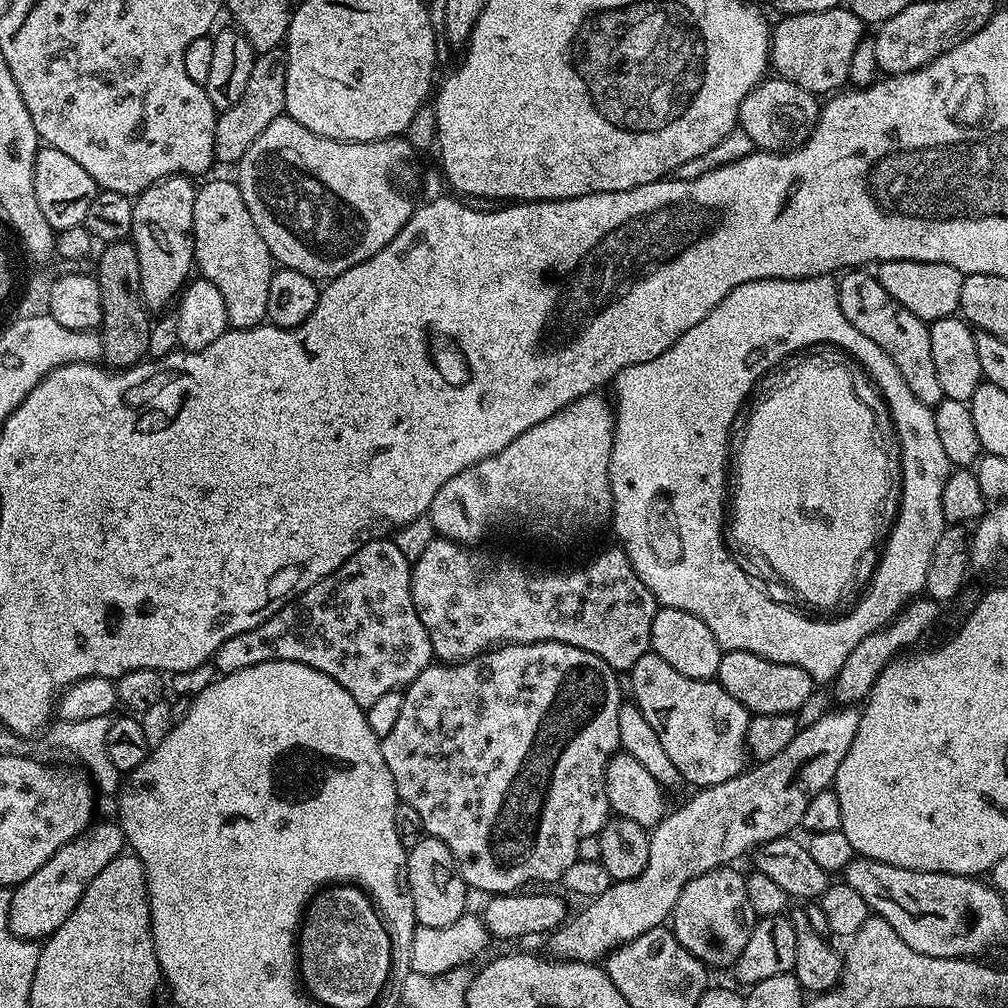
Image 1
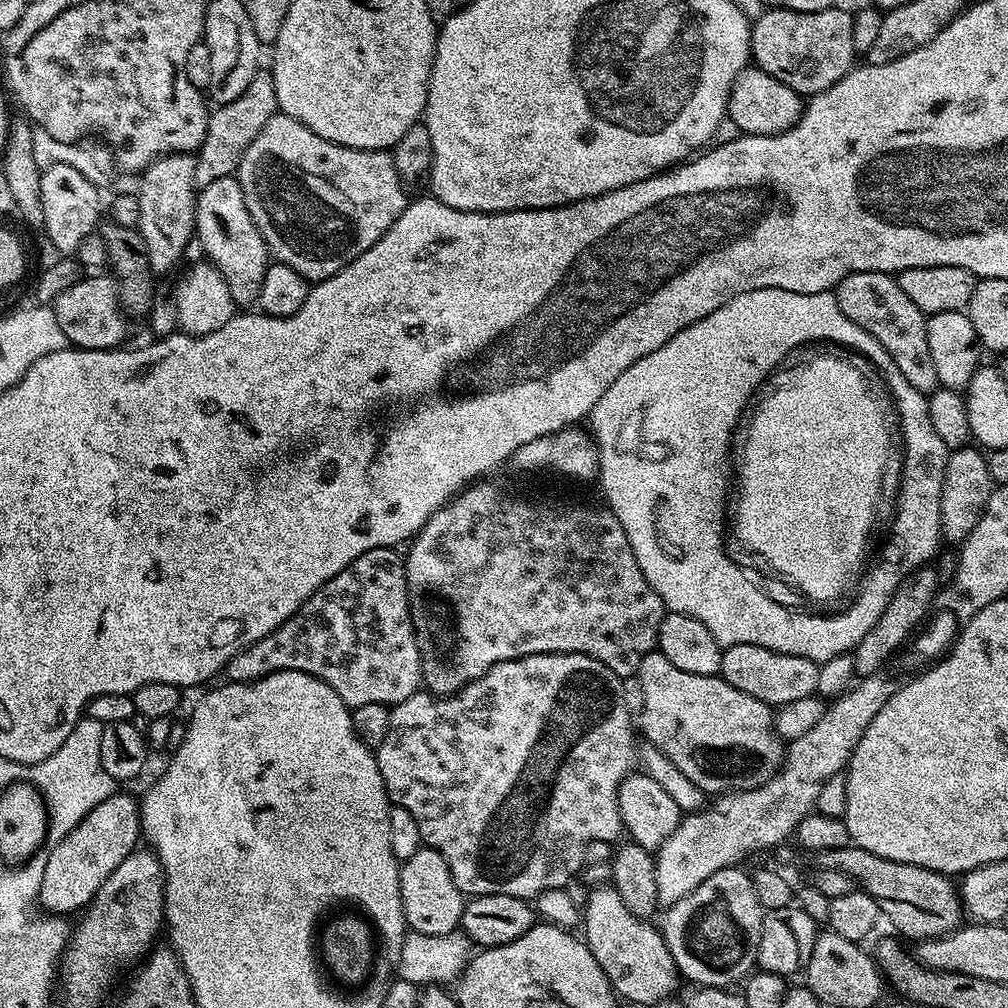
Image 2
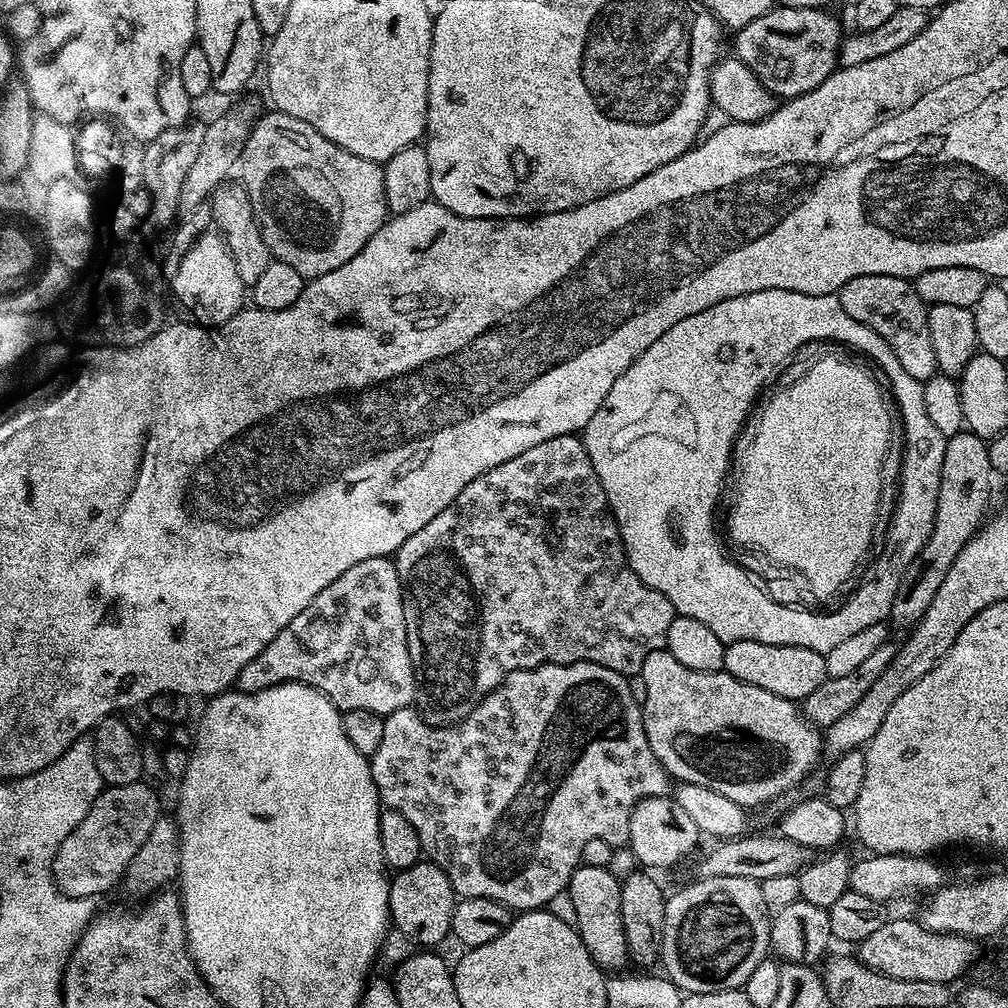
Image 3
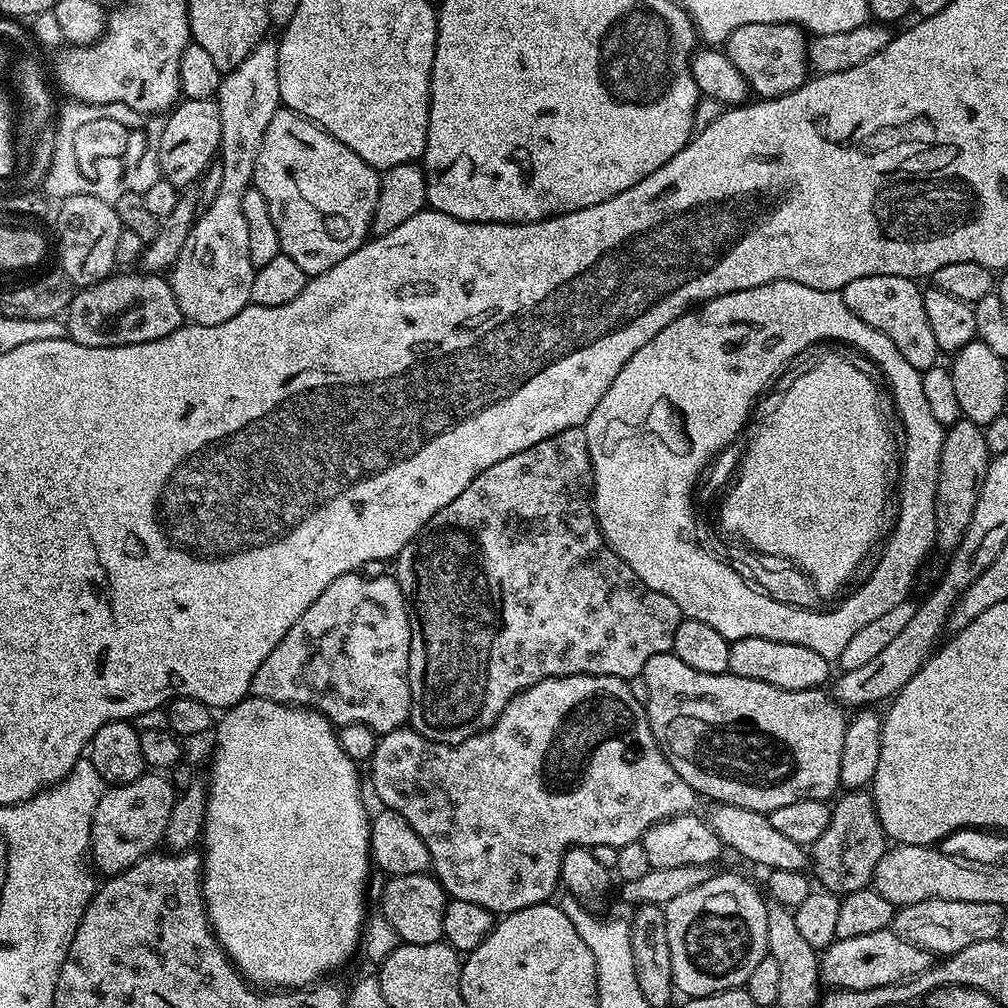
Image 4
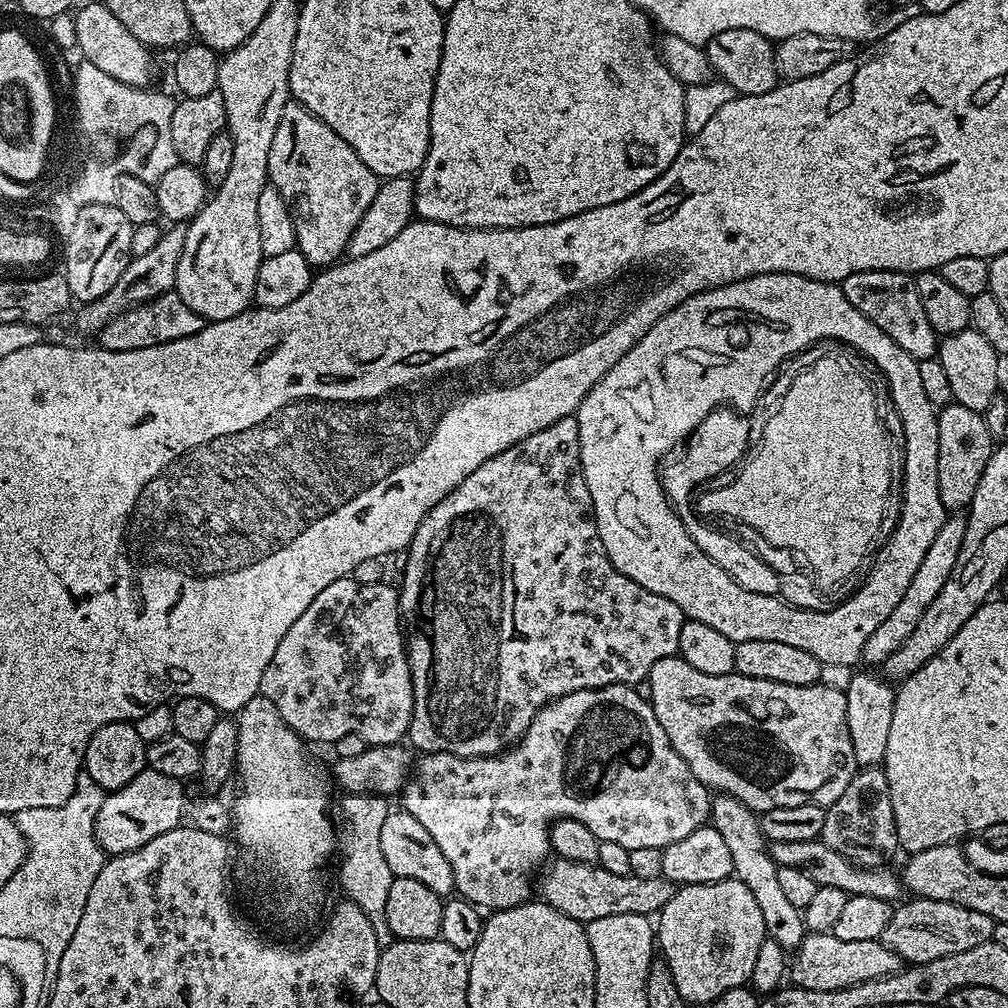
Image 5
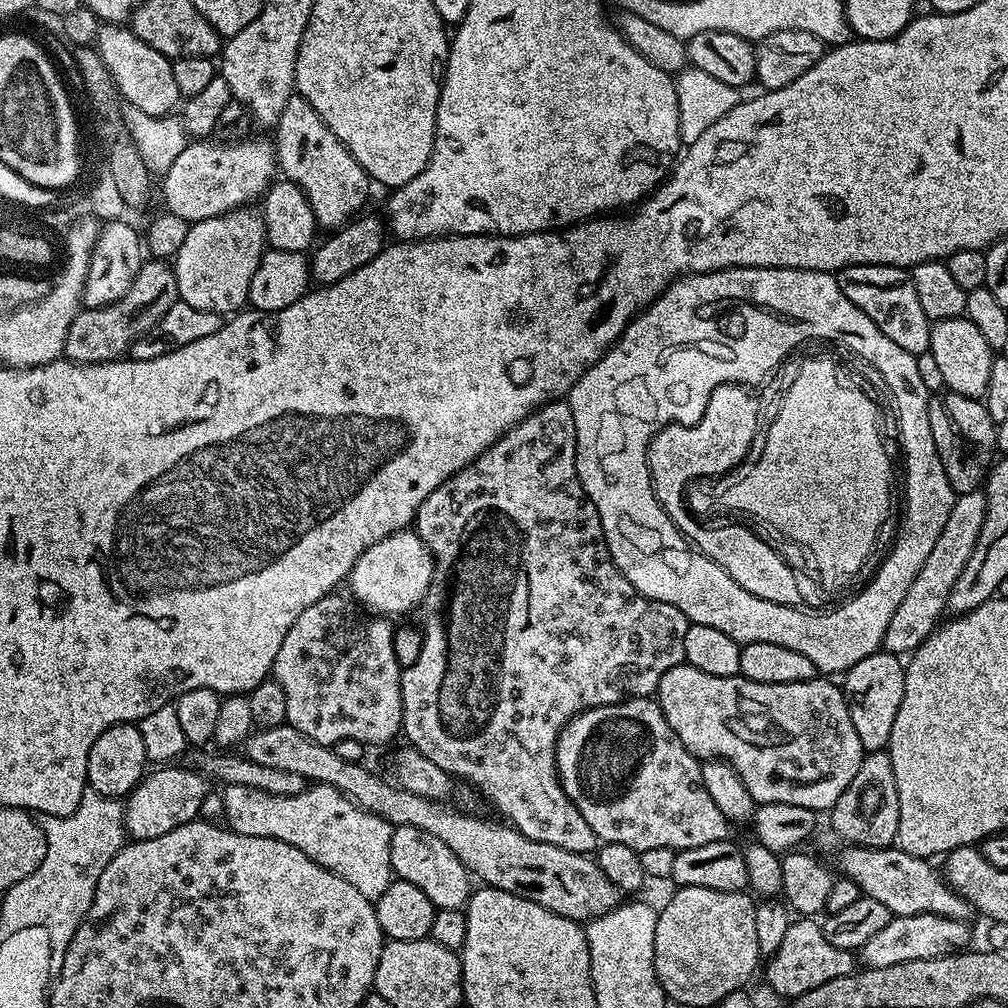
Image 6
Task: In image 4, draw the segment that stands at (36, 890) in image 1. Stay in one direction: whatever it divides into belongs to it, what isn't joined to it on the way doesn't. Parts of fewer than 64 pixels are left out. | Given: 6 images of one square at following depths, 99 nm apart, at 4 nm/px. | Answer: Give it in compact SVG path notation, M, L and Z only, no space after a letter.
M156 770L145 771L129 784L109 787L98 802L92 819L90 860L95 871L104 872L105 877L116 876L134 866L143 856L157 851L168 835L170 810L174 810L177 795L171 779Z

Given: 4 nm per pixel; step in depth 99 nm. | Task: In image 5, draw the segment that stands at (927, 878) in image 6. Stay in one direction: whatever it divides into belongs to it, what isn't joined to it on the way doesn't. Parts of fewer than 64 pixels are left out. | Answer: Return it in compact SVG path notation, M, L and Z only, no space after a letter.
M811 840L810 842L778 842L770 848L772 856L780 866L794 866L794 870L806 870L810 878L814 878L817 886L838 886L838 890L847 892L849 896L867 894L869 898L882 898L889 902L901 899L902 880L899 875L891 872L891 867L883 868L859 868L857 864L851 864L838 850L830 850L824 841Z

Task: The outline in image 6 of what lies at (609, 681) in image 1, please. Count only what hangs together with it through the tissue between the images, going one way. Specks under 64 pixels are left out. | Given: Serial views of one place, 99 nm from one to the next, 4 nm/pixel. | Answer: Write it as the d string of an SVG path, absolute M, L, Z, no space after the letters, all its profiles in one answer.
M633 698L617 704L603 704L580 712L556 739L556 775L570 802L590 822L597 841L622 842L638 853L646 850L679 850L706 846L706 842L729 839L730 822L714 806L700 773L701 761L670 730L670 722L652 698Z

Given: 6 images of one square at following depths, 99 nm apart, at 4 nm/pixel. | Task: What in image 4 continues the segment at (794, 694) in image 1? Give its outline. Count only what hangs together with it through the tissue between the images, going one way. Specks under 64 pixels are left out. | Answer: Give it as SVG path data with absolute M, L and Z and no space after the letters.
M742 638L731 641L728 649L728 672L738 678L770 682L770 686L778 686L782 690L810 690L829 683L829 660L822 658L818 650L810 650L810 646L794 646L794 642L774 642L770 638Z

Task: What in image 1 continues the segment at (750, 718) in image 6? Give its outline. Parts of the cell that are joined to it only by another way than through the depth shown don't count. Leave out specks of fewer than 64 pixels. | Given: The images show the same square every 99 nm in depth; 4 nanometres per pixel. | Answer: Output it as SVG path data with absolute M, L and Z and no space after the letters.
M648 651L630 670L631 699L650 722L654 734L662 741L670 762L678 766L681 781L688 780L697 789L726 782L745 771L748 721L750 713L715 679L695 680L678 674L670 662Z

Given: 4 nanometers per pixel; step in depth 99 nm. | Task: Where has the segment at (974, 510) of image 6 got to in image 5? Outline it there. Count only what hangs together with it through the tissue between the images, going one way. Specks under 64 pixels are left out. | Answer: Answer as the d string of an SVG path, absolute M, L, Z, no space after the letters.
M952 514L945 519L942 530L938 530L934 542L930 545L930 550L926 550L926 558L922 558L922 566L918 566L918 574L914 574L906 594L902 594L898 606L894 606L892 613L867 639L862 657L863 663L883 665L884 660L890 658L890 654L894 654L906 642L906 638L910 638L914 626L918 626L922 614L926 614L926 609L930 607L930 602L938 598L938 590L946 586L946 578L950 578L950 570L954 570L954 562L958 562L958 550L962 546L962 540L966 538L966 524L967 519L960 514Z

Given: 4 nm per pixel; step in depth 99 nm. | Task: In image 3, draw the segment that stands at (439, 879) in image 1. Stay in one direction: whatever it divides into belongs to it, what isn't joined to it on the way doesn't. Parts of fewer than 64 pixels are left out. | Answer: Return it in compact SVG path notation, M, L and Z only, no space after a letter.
M421 859L419 864L401 868L391 877L388 893L388 914L390 924L416 946L436 946L444 939L449 939L452 930L452 915L458 899L452 889L450 878L431 860Z

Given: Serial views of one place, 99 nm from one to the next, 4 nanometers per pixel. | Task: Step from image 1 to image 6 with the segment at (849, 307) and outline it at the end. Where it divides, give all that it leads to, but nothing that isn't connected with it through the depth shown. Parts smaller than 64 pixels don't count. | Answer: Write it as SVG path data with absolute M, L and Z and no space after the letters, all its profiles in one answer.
M851 264L835 273L835 278L842 294L846 294L846 298L850 298L850 302L854 302L886 338L917 357L928 351L933 321L929 320L926 310L922 310L912 277L905 269L889 264Z

